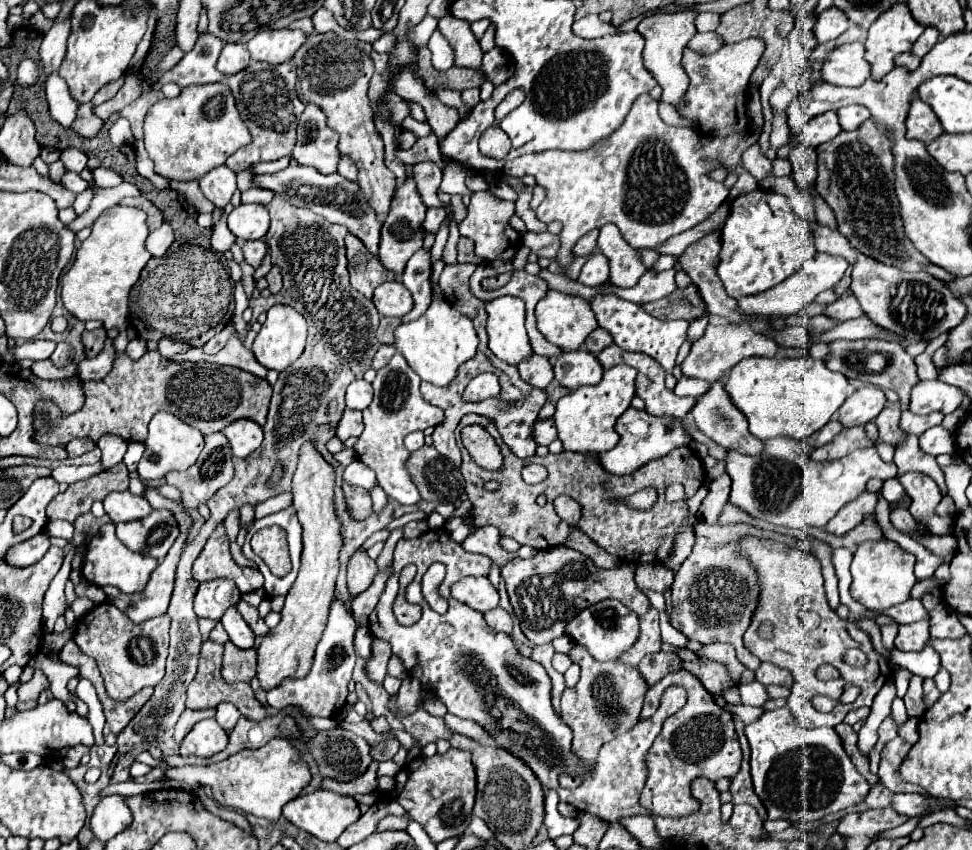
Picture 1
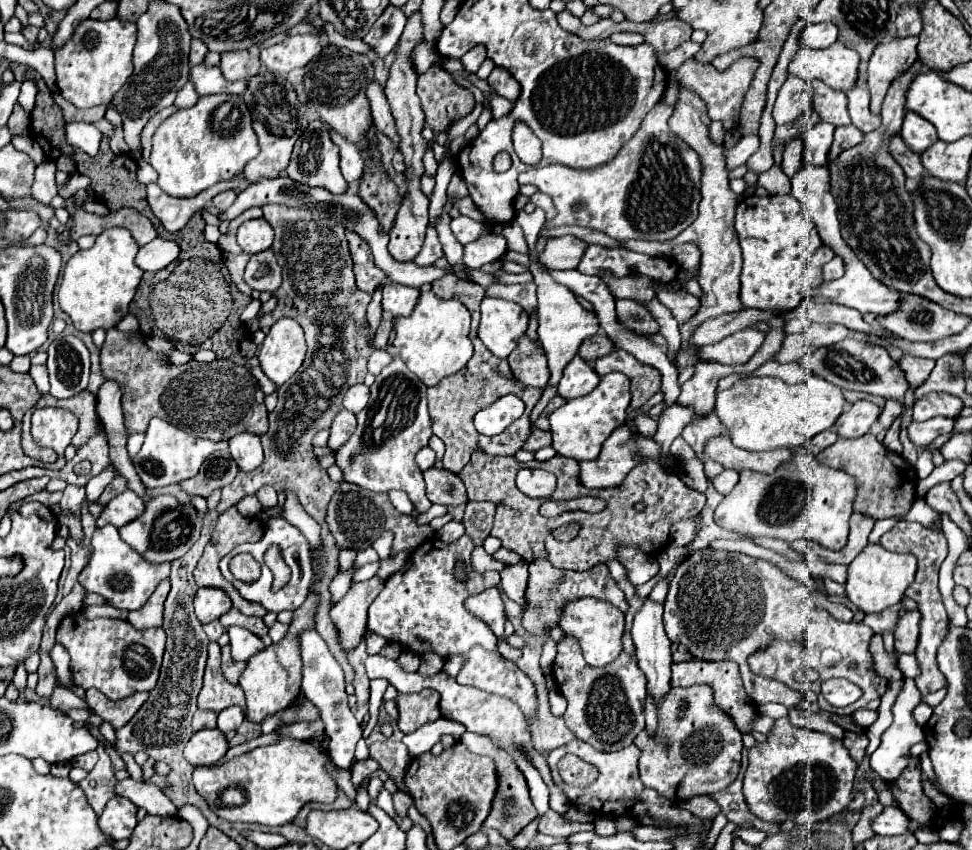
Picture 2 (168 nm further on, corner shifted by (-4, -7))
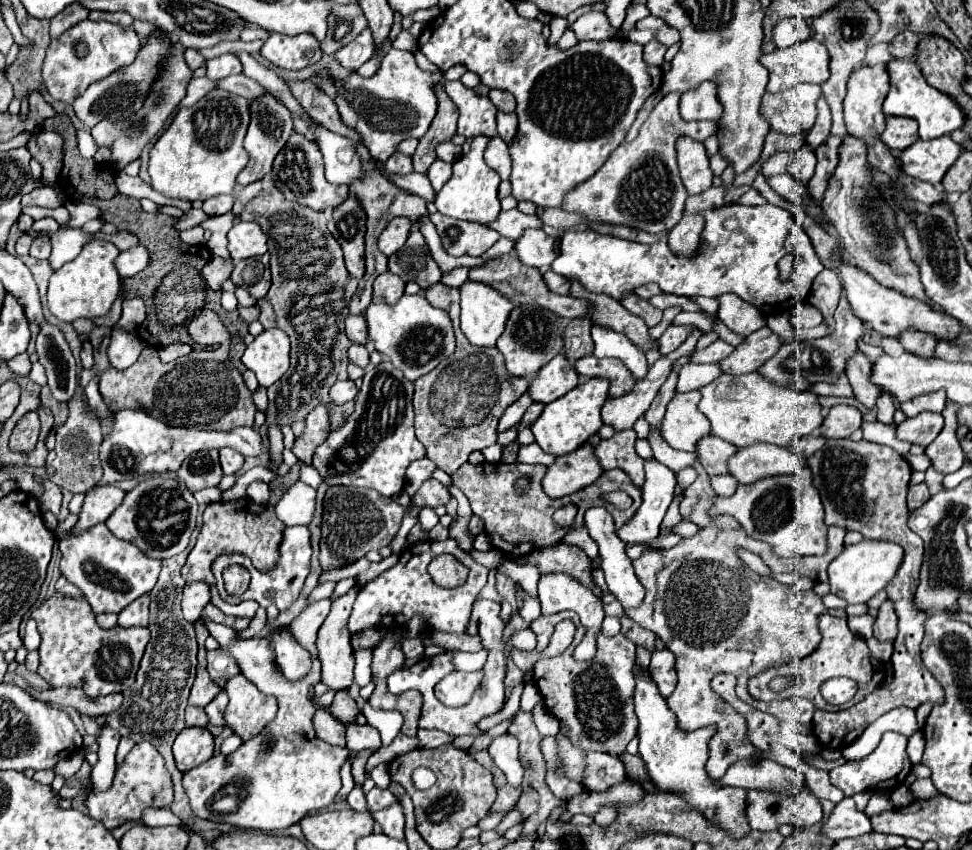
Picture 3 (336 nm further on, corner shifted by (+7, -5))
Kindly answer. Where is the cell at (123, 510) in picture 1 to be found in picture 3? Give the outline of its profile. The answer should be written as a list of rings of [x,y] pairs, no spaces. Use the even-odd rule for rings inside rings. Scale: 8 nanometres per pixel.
[[[97,485],[85,493],[85,501],[81,507],[79,523],[75,525],[75,533],[81,533],[97,523],[103,523],[123,501],[123,491],[113,485]]]

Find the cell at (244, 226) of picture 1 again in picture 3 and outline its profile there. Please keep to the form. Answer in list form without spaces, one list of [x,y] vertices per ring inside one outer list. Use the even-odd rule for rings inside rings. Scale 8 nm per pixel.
[[[237,221],[229,231],[229,253],[235,261],[259,257],[267,251],[267,237],[257,223]]]

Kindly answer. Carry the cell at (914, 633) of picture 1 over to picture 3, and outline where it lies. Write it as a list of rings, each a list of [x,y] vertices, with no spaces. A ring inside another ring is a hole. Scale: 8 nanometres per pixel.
[[[887,599],[881,607],[879,607],[879,615],[875,619],[875,627],[873,627],[873,635],[879,641],[893,641],[895,639],[895,609],[891,605],[891,601]]]

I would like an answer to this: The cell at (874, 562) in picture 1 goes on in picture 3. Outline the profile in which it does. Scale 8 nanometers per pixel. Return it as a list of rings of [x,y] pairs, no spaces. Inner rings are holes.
[[[865,539],[855,545],[847,545],[829,565],[831,593],[845,599],[847,603],[867,603],[877,591],[885,589],[887,581],[897,573],[899,561],[903,561],[903,549],[891,541]]]

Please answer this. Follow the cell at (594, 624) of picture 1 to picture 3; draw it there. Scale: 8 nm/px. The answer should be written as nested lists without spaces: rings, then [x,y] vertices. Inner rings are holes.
[[[547,573],[547,575],[541,575],[541,579],[539,579],[539,601],[541,601],[541,613],[543,615],[559,613],[565,609],[571,609],[579,615],[581,623],[587,627],[587,637],[575,647],[573,657],[577,661],[589,661],[595,655],[595,633],[601,629],[601,623],[605,617],[603,615],[603,603],[599,601],[599,597],[589,587],[585,587],[583,583],[579,583],[577,579],[573,579],[567,573]]]

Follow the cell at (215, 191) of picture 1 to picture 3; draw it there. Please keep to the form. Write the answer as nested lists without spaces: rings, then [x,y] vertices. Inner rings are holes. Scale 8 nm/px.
[[[219,195],[219,197],[211,197],[203,203],[203,211],[207,215],[225,215],[229,213],[233,207],[233,197],[231,195]]]

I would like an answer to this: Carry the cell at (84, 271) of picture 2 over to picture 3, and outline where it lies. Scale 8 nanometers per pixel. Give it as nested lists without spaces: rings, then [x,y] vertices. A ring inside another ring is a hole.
[[[101,239],[89,241],[73,261],[65,263],[59,271],[55,271],[51,275],[49,291],[47,291],[49,311],[57,319],[67,321],[67,323],[71,323],[79,317],[93,319],[93,317],[105,315],[111,309],[111,305],[117,297],[117,291],[121,287],[121,279],[113,265],[113,259],[117,255],[119,255],[119,249],[113,243],[101,241]]]

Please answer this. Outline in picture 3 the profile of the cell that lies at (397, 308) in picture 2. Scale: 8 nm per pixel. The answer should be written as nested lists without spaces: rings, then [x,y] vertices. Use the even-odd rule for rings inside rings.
[[[391,271],[381,273],[373,283],[373,295],[383,297],[387,303],[395,303],[405,293],[405,281]]]

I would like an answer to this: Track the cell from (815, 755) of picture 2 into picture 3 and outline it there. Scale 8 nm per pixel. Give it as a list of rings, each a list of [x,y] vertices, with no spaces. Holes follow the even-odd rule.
[[[803,789],[803,793],[799,793],[797,797],[775,797],[775,793],[773,795],[771,793],[749,793],[747,795],[747,819],[749,819],[751,829],[775,831],[783,823],[789,823],[791,827],[807,827],[807,825],[821,823],[823,811],[821,811],[819,799],[807,789]]]

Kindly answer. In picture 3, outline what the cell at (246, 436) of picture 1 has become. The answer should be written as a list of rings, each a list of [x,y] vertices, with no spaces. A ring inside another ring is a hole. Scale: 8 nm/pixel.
[[[231,447],[219,449],[219,457],[221,457],[221,467],[225,475],[235,475],[243,467],[243,455]]]

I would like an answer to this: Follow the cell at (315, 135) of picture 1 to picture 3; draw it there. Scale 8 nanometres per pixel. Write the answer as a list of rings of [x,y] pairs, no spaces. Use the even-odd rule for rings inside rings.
[[[297,133],[289,137],[285,147],[277,153],[273,161],[273,181],[275,187],[283,193],[287,201],[295,201],[299,205],[311,207],[315,211],[323,211],[327,207],[335,209],[349,197],[347,185],[333,185],[323,175],[323,157],[317,145],[311,145],[311,141],[303,141]]]

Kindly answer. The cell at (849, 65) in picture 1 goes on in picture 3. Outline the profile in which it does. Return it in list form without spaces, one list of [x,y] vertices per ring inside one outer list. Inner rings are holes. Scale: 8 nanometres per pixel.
[[[813,37],[787,49],[763,53],[761,63],[769,71],[769,93],[787,91],[799,83],[821,85],[829,73],[827,49]]]

